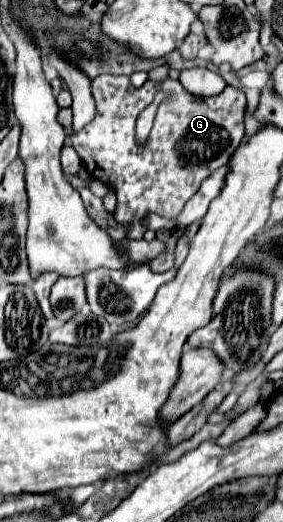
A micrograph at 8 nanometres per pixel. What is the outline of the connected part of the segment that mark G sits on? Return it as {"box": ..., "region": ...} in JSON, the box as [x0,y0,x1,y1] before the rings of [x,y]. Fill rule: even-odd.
{"box":[69,74,245,230],"region":[[[101,74],[93,80],[93,98],[97,116],[81,132],[69,134],[69,142],[81,156],[89,176],[115,188],[117,208],[113,216],[125,228],[143,230],[141,220],[147,212],[175,218],[185,202],[197,194],[201,182],[223,166],[243,140],[245,94],[233,86],[217,96],[199,98],[185,92],[181,82],[169,76],[161,82],[147,80],[141,88],[135,88],[129,76]],[[157,90],[169,92],[171,98],[159,104],[147,142],[137,144],[137,116],[151,104]]]}

